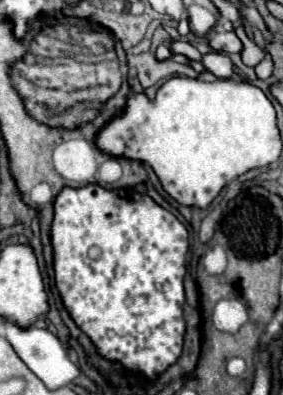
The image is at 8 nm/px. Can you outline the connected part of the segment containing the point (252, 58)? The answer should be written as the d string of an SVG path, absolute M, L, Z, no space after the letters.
M239 24L235 33L238 38L243 40L243 52L241 52L243 62L245 62L247 66L257 66L257 64L263 60L263 52L261 52L261 50L255 46L255 42L245 34L245 26L243 26L243 24Z

